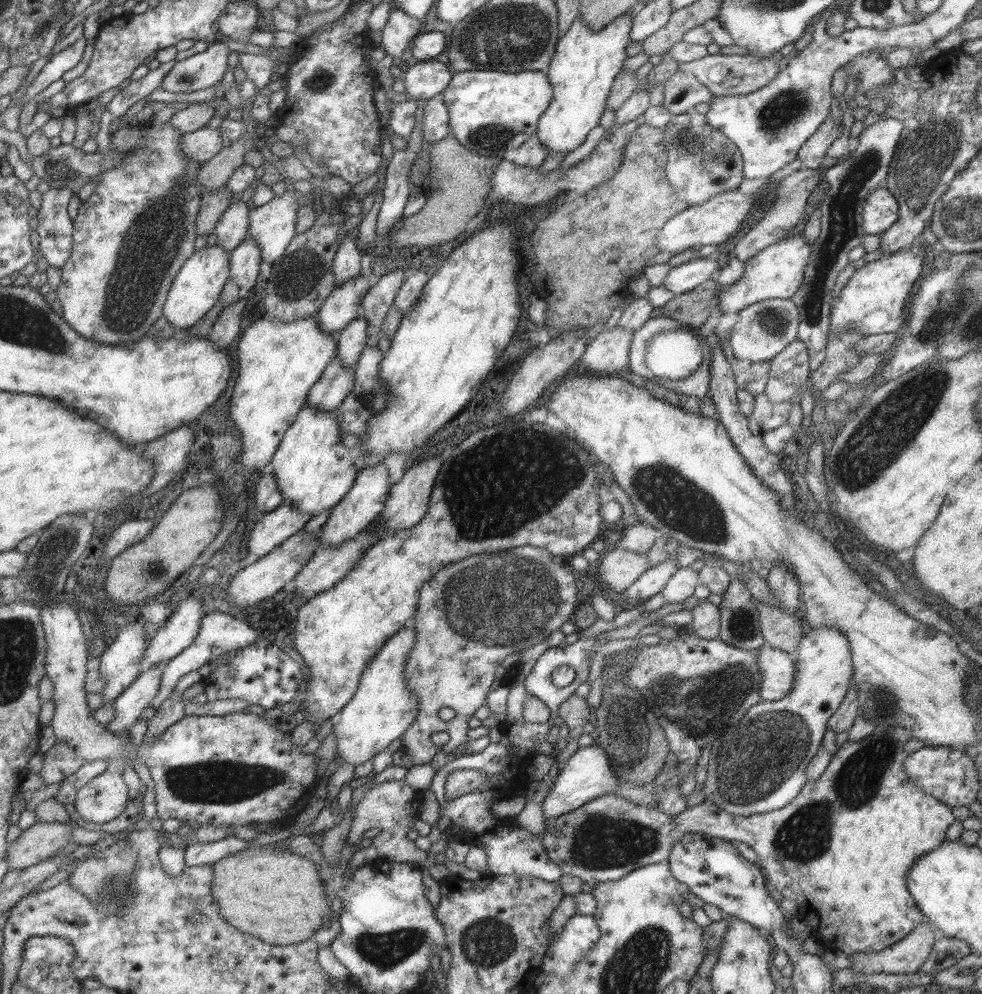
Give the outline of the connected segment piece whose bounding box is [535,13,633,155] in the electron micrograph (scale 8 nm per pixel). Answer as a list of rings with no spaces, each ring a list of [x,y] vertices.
[[[633,13],[620,14],[601,30],[593,32],[577,16],[565,34],[558,36],[555,54],[546,70],[553,96],[539,117],[535,132],[546,155],[554,152],[567,155],[580,146],[587,133],[599,124],[611,85],[627,58],[625,47],[630,42],[632,22]]]

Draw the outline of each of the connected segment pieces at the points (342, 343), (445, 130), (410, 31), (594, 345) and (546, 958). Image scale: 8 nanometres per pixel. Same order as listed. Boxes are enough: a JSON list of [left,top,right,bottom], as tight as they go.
[[335,316,367,367],[420,93,450,144],[380,7,419,58],[577,326,632,375],[539,913,599,977]]

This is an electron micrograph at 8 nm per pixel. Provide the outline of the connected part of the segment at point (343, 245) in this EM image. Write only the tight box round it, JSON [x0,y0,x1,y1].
[330,231,363,287]

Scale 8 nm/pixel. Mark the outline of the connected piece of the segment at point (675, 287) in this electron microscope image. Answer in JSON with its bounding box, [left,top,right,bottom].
[660,256,719,295]

